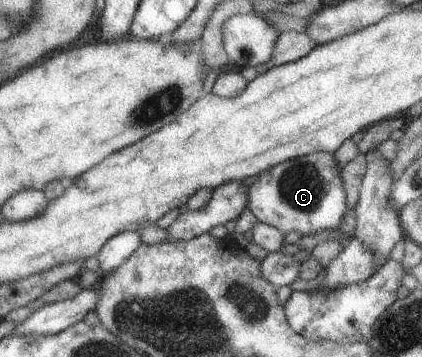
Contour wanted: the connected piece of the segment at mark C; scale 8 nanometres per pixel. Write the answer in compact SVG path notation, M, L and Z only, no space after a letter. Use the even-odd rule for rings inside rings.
M312 152L277 163L249 180L247 208L258 222L283 234L296 232L302 237L319 230L338 230L347 210L340 170L335 157L328 152Z

